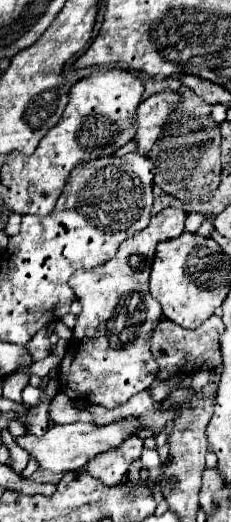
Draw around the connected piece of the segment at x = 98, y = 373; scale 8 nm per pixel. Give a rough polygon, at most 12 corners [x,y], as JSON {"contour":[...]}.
{"contour":[[164,209],[118,255],[70,277],[82,311],[62,391],[116,409],[158,373],[156,245]]}

